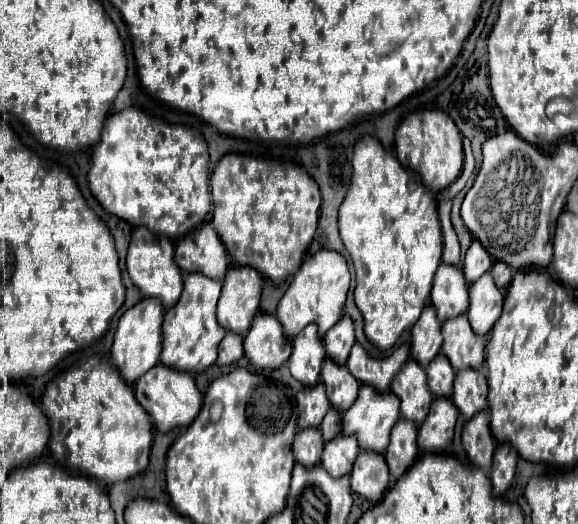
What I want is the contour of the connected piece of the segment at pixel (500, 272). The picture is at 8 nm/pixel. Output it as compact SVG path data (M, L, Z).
M494 262L494 266L492 266L492 270L490 270L490 274L494 276L494 282L496 282L496 286L500 288L500 290L504 290L508 284L510 284L510 280L512 280L512 276L514 276L514 270L506 264L506 262Z

